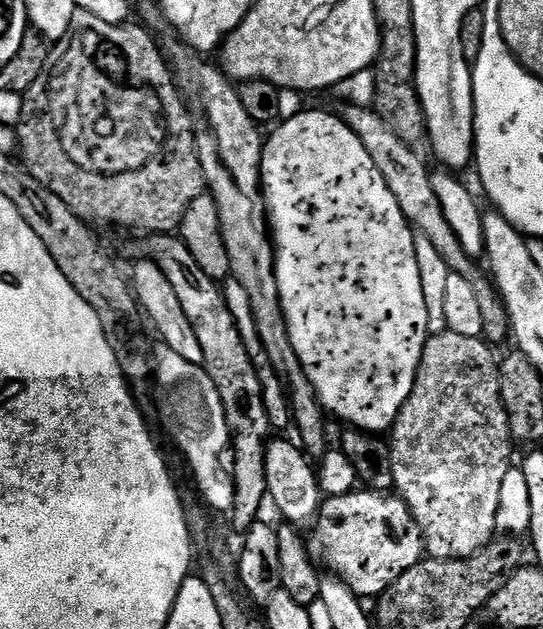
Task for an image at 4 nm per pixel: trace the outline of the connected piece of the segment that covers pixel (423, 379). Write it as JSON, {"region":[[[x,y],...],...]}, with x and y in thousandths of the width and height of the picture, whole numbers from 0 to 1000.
{"region":[[[829,525],[790,534],[755,634],[748,634],[718,684],[727,782],[762,819],[781,852],[786,884],[805,892],[871,886],[915,852],[917,792],[924,762],[947,739],[947,703],[924,641],[919,572],[908,560],[890,537],[856,536]]]}

